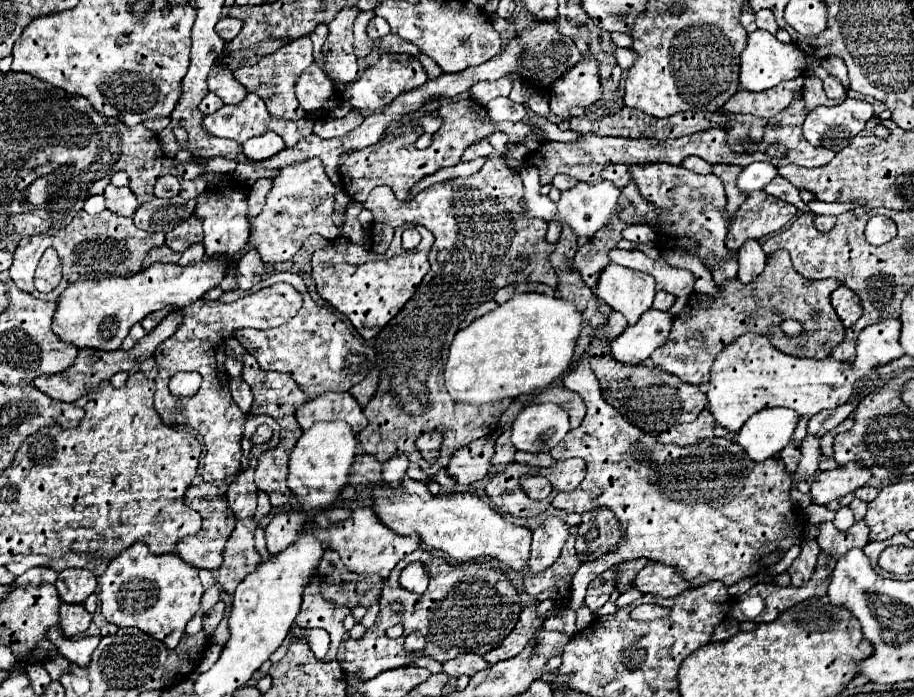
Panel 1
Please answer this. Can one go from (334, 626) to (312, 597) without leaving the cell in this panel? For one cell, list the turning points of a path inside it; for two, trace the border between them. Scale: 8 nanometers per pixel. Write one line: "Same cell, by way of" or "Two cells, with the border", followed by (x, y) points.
Same cell, by way of (329, 619)

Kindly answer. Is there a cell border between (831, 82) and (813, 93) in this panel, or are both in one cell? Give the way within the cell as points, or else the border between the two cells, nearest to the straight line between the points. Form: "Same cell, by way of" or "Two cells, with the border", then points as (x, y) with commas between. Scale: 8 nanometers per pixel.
Two cells, with the border (823, 81), (823, 89), (830, 99), (836, 100), (844, 97), (844, 95), (846, 95), (847, 90)

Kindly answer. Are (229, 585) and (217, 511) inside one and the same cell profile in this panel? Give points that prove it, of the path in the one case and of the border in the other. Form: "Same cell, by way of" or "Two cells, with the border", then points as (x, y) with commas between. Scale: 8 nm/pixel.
Two cells, with the border (215, 572), (222, 566), (222, 553), (226, 541), (229, 539), (229, 536), (232, 534), (232, 531), (234, 530), (237, 520)

